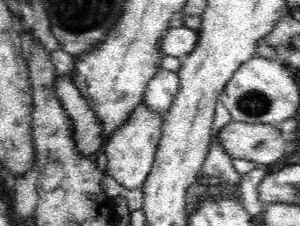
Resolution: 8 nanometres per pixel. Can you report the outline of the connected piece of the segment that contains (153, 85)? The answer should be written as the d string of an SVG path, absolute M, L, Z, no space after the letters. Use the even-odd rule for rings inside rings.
M162 68L150 79L144 91L143 104L163 119L164 113L174 103L178 89L180 89L179 72Z

